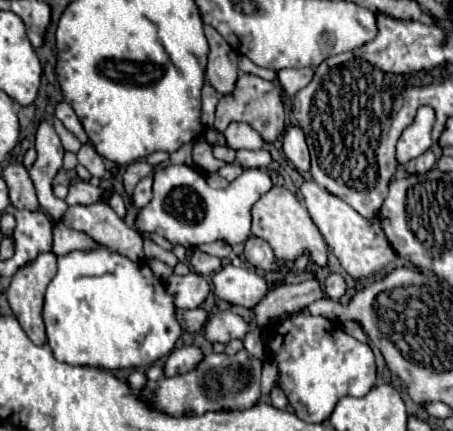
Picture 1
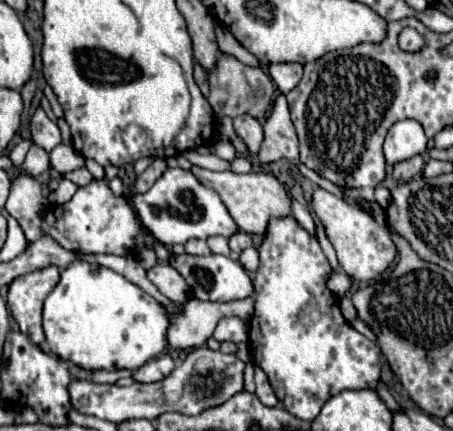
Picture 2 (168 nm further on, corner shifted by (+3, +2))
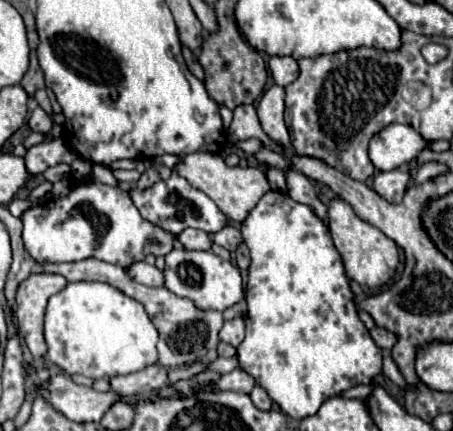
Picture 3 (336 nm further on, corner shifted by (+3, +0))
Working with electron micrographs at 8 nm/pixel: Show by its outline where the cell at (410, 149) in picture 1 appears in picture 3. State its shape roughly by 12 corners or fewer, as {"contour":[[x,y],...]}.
{"contour":[[392,123],[372,137],[378,171],[416,159],[428,141],[414,127]]}

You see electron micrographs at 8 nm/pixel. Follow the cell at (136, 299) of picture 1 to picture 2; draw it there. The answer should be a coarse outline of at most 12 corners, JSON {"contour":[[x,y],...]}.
{"contour":[[76,261],[44,301],[50,351],[86,371],[166,351],[168,315]]}

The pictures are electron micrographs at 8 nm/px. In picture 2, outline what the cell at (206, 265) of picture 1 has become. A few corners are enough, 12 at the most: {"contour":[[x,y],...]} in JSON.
{"contour":[[190,239],[184,247],[192,255],[210,253],[206,241]]}

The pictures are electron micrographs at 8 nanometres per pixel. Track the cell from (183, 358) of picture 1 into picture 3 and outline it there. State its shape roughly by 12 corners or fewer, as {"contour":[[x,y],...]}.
{"contour":[[166,367],[112,377],[118,395],[144,395],[168,383]]}

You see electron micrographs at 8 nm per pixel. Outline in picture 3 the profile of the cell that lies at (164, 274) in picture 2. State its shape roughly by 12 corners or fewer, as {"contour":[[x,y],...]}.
{"contour":[[140,261],[126,271],[142,285],[164,287],[164,273]]}

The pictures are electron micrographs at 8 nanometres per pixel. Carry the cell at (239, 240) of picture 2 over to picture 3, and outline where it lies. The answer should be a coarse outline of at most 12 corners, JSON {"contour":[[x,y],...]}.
{"contour":[[228,225],[214,233],[214,243],[230,253],[244,243],[240,231]]}

